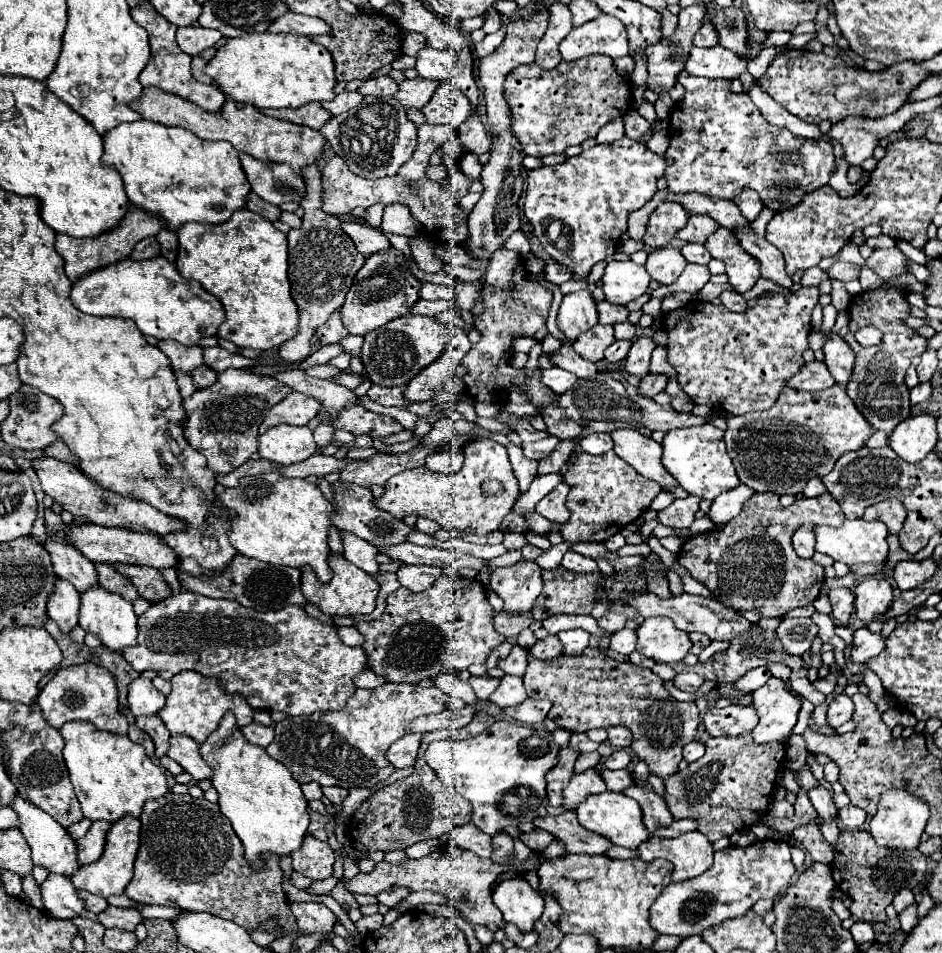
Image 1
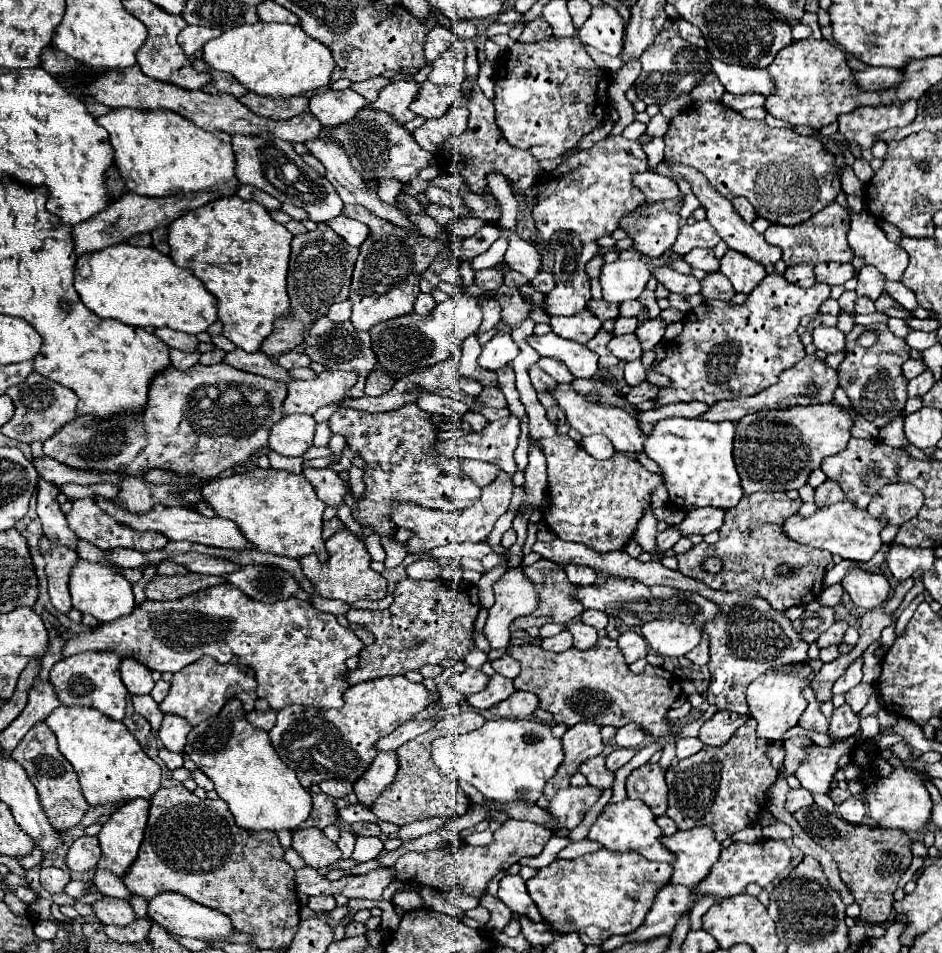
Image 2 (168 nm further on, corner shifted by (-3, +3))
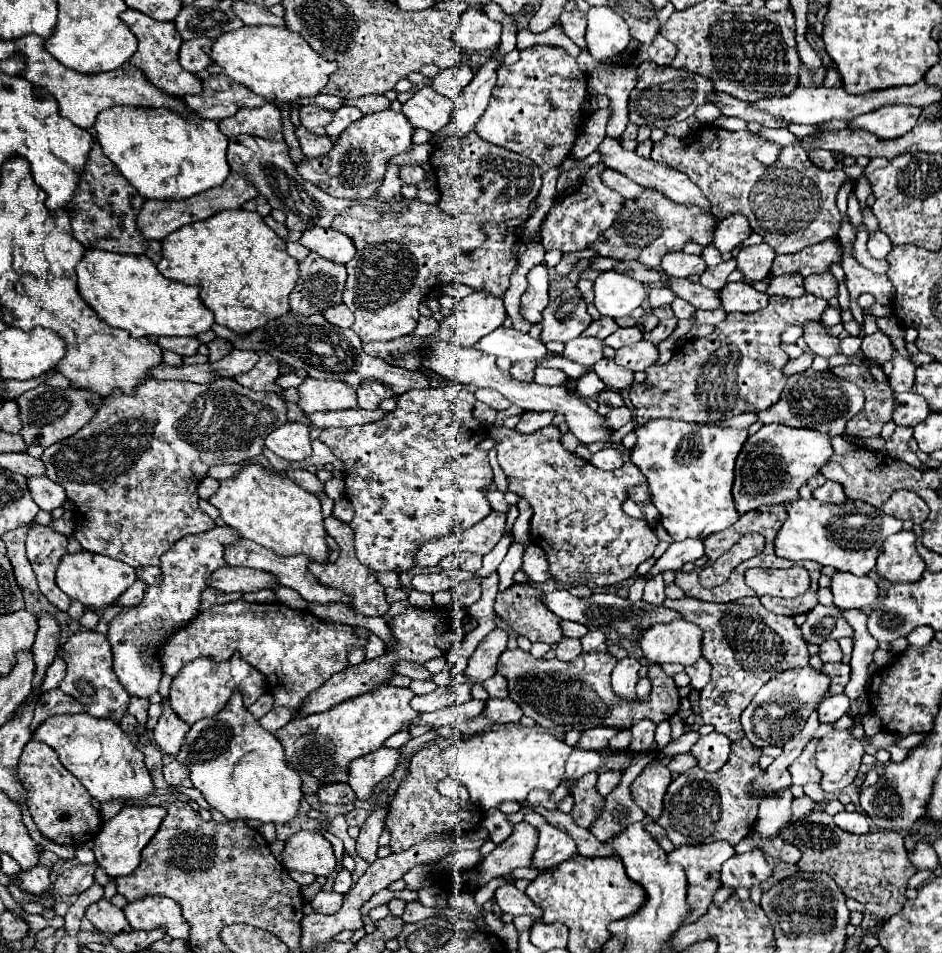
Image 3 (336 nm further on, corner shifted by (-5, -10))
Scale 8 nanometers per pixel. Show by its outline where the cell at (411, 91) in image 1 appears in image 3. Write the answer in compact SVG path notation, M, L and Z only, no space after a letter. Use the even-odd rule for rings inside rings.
M388 108L382 112L366 114L360 118L360 122L356 122L356 126L344 130L344 134L338 138L338 142L326 156L304 158L302 164L298 166L300 176L338 198L350 198L350 200L376 198L376 188L384 180L388 162L396 154L410 150L412 134L414 128L402 112L394 112Z

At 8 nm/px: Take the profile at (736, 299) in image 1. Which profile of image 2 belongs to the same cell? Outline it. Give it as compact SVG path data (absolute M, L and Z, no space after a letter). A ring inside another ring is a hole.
M716 271L716 273L710 273L706 275L704 279L700 279L700 293L706 297L706 299L732 299L734 297L734 289L730 285L730 281L726 281L726 277Z

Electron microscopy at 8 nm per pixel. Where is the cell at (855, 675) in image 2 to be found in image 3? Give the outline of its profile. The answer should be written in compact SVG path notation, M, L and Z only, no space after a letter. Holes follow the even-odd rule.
M842 692L842 694L834 694L832 698L824 700L818 708L820 714L820 722L836 722L838 718L842 718L850 708L850 698Z

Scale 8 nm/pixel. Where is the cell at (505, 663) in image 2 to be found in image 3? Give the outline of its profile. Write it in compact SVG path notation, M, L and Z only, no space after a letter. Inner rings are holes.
M494 674L488 682L482 682L492 698L508 698L508 680L502 674Z

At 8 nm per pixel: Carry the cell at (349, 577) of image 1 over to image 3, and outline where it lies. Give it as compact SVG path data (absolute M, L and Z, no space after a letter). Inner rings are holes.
M334 516L324 520L328 534L338 542L340 546L340 556L336 562L320 566L320 564L308 564L308 570L316 576L316 580L328 588L336 588L348 596L352 596L352 604L348 604L352 610L356 610L356 614L364 614L364 616L384 616L388 612L388 602L384 598L384 588L376 582L376 572L368 570L358 558L356 558L356 550L354 550L354 534L352 528L340 520L336 520Z

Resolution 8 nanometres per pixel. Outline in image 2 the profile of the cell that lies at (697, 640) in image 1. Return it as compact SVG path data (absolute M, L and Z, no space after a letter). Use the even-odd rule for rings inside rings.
M702 637L700 645L698 645L698 647L694 647L690 653L686 653L684 657L686 657L688 661L692 661L694 665L698 665L698 667L706 665L706 663L708 663L708 639L706 639L706 637Z

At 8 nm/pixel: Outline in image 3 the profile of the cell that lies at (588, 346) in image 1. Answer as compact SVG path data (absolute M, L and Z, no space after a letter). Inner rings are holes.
M602 358L600 362L596 362L594 372L612 390L622 390L622 388L630 386L632 380L634 380L634 374L632 372L622 370L622 366L616 366L614 360L610 360L610 358Z

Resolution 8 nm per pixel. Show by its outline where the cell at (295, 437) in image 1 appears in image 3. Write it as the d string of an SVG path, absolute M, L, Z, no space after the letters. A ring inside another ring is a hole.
M286 422L266 438L266 448L288 462L306 460L312 454L308 432L310 428L306 424Z

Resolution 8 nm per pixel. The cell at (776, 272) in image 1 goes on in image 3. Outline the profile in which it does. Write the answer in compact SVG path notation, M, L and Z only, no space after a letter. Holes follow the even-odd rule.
M606 138L606 140L600 144L598 150L602 152L602 162L604 162L608 168L612 168L612 170L616 170L616 172L628 176L630 180L638 182L640 186L650 188L650 190L656 190L656 192L664 194L666 198L670 198L672 202L678 202L678 204L694 204L694 206L698 206L700 210L704 210L706 214L712 214L712 204L708 202L708 198L706 198L706 196L700 192L700 188L698 188L686 174L682 174L680 170L674 170L674 168L664 166L664 164L660 164L660 162L654 162L652 158L642 158L642 156L638 156L636 152L628 152L628 150L624 150L624 148L620 146L618 140L610 140L610 138Z

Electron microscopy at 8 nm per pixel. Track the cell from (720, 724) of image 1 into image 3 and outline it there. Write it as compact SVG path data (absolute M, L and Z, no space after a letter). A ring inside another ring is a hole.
M712 732L708 736L700 736L698 742L692 746L690 754L698 758L700 768L716 772L726 764L730 756L730 746L732 746L732 740L728 736L720 732Z

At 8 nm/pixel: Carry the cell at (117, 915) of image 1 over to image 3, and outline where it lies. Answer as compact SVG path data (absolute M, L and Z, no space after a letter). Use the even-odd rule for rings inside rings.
M100 900L96 904L92 904L86 910L86 918L94 924L94 928L98 932L104 934L120 934L120 932L132 932L132 926L128 924L124 912L116 906L112 906L106 900Z

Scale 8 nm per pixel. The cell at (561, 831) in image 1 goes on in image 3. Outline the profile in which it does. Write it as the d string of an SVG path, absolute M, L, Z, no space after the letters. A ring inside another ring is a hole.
M498 808L486 810L482 826L490 832L490 838L492 838L496 844L500 844L502 840L506 840L506 838L512 834L512 822L508 820L508 814L504 814L504 812L498 810Z

